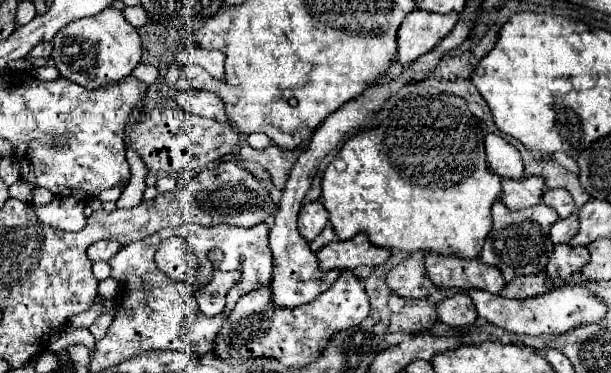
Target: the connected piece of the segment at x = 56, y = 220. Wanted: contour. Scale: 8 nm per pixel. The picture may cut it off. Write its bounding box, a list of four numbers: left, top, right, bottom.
[32,196,86,232]

